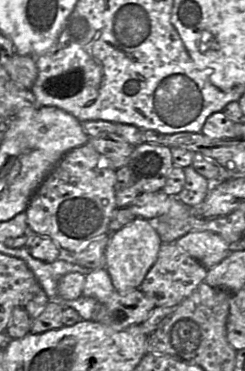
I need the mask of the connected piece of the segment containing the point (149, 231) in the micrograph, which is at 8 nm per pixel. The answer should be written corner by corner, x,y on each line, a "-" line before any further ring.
135,218
121,229
110,233
106,248
106,270
117,292
138,289
146,274
155,263
162,241
151,223

